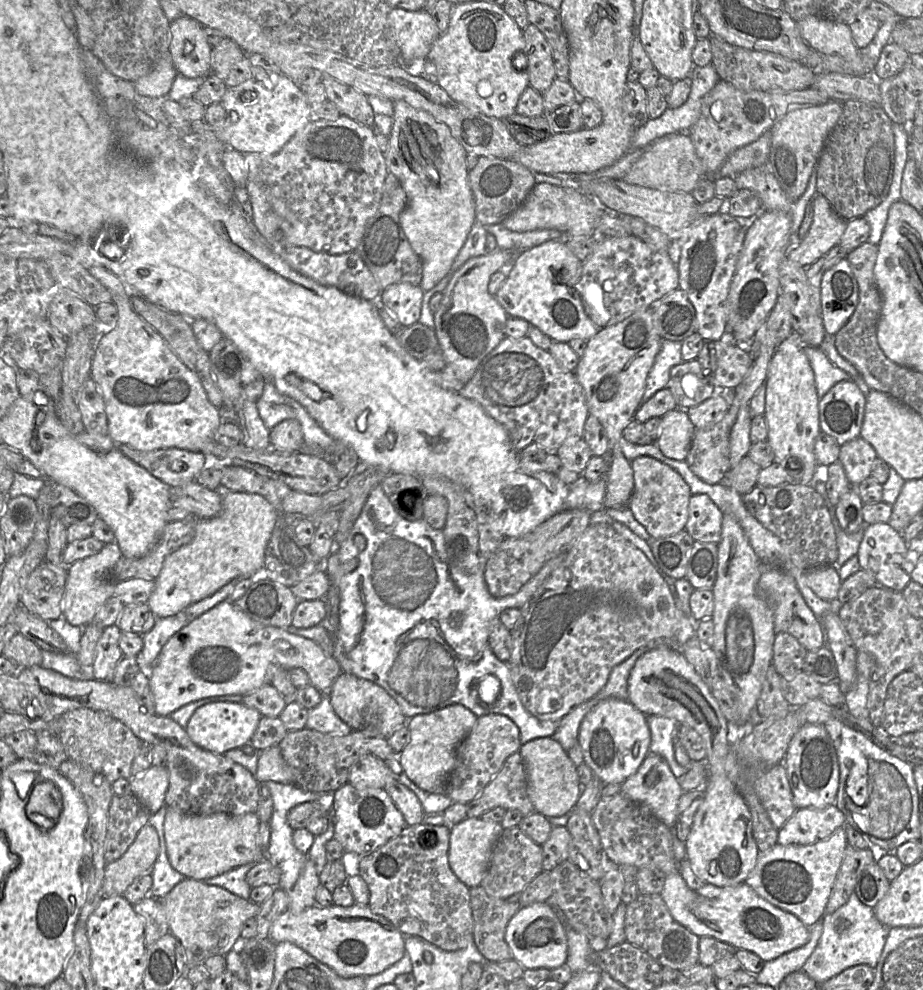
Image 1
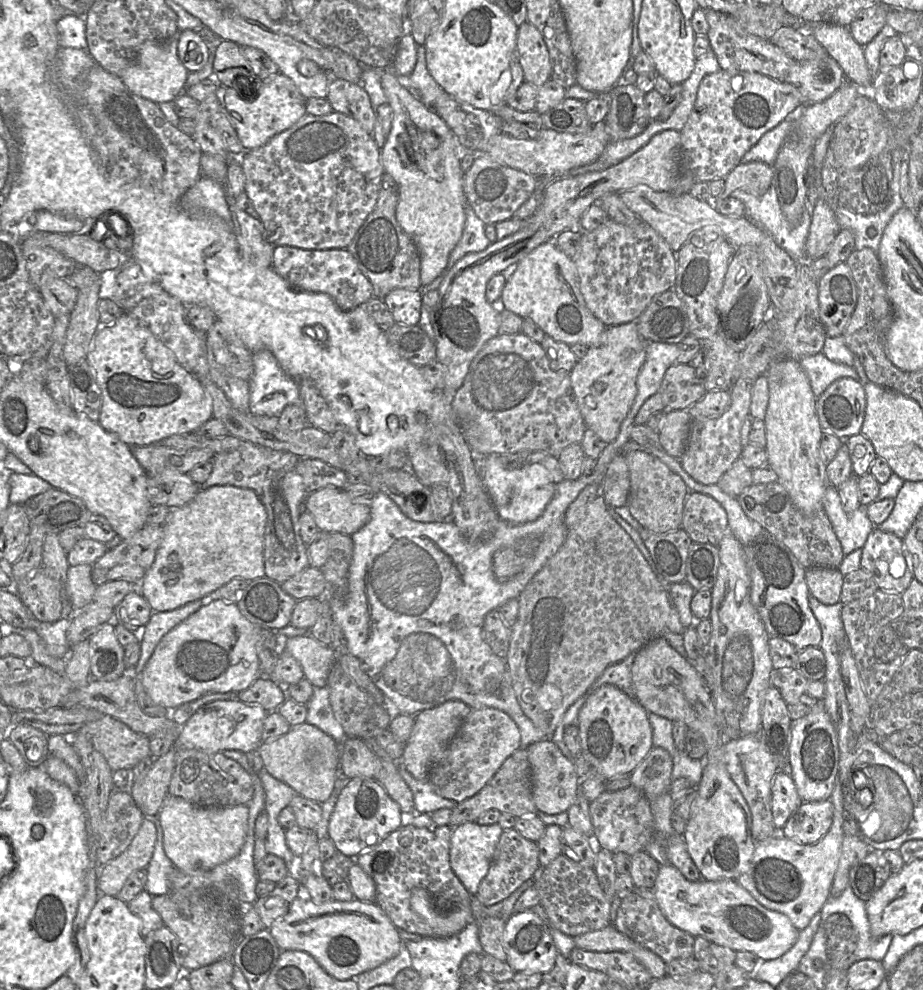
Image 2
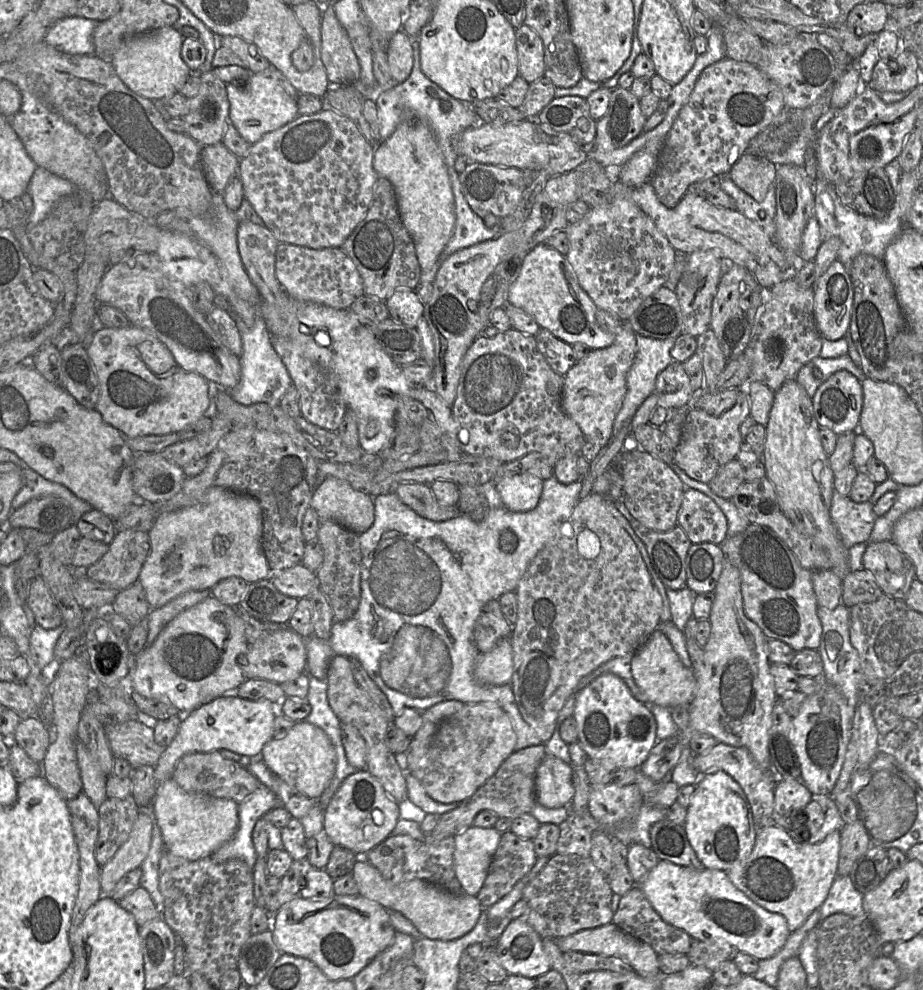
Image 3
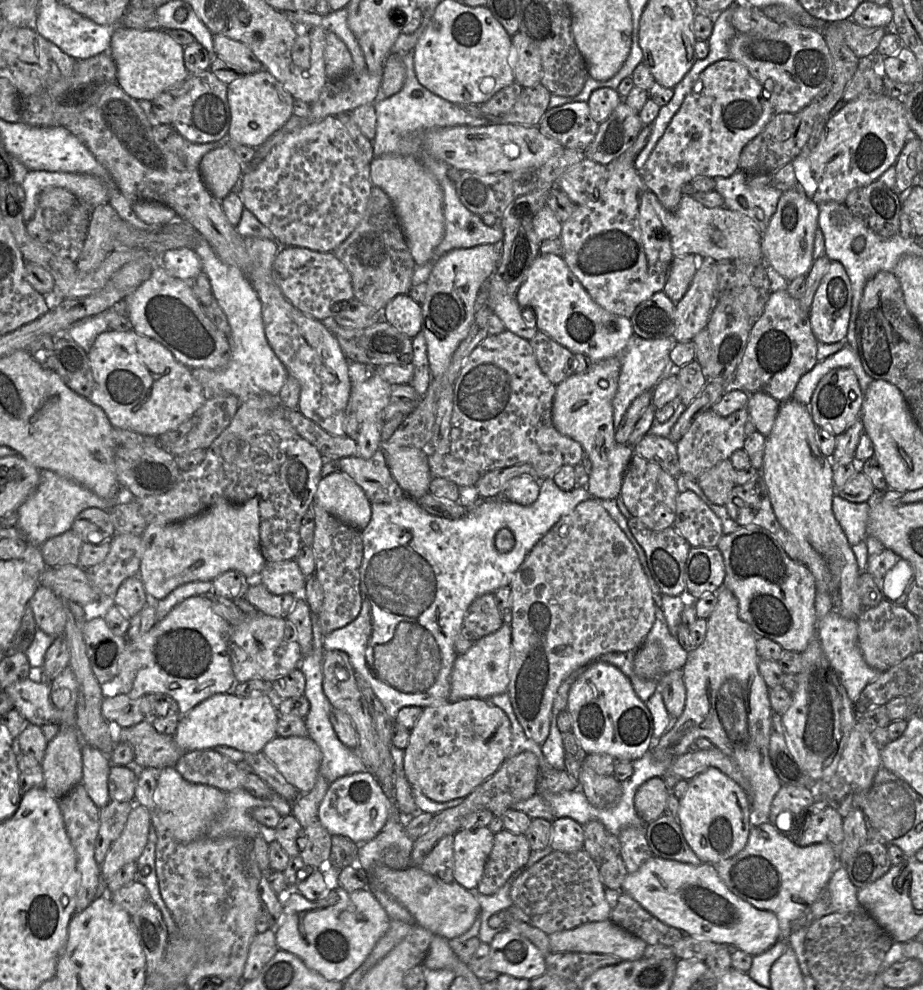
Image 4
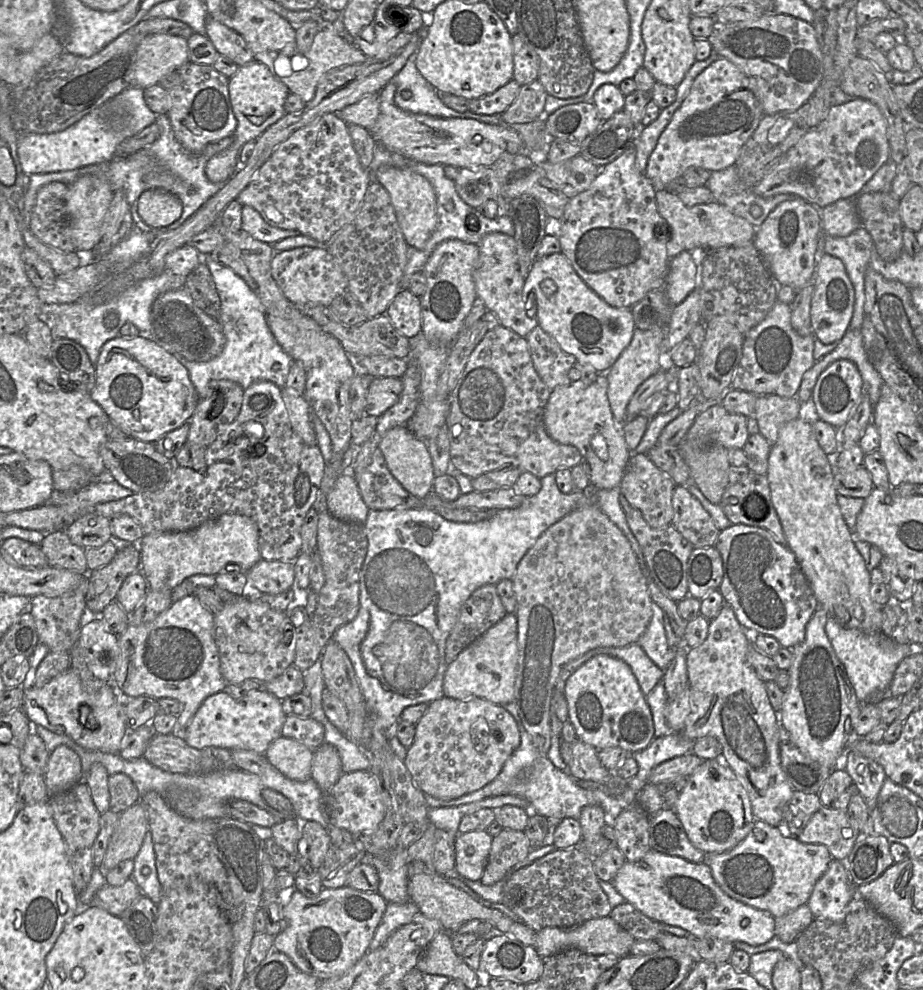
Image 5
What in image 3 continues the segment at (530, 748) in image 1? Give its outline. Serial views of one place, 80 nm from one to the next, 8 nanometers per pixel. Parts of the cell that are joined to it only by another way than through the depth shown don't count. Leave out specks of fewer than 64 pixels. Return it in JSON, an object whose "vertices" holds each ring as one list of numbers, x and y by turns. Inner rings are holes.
{"vertices":[[545,755,536,771,536,802,546,808,569,806,575,795,573,767,553,755]]}

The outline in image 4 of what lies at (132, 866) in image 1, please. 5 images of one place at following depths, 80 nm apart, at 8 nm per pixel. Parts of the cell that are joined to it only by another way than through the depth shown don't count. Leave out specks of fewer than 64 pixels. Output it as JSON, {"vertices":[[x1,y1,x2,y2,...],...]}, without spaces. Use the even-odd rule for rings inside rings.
{"vertices":[[135,804,121,835,111,844,100,865,101,878,105,883,108,883,122,866,136,862,141,856,148,842,150,823,151,817,148,811]]}

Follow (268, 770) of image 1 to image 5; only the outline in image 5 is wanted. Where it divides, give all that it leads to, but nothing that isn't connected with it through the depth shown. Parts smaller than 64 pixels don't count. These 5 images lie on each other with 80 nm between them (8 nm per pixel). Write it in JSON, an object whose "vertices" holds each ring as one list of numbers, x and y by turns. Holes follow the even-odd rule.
{"vertices":[[283,736,275,739,264,753,267,761,284,776,296,781,311,778,314,751,304,744]]}

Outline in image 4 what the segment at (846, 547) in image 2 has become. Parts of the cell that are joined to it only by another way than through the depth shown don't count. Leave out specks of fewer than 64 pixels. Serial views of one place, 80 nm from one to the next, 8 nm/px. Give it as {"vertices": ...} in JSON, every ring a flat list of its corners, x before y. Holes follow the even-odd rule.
{"vertices":[[835,493,832,502,833,513,842,527,851,546,866,541,869,501,852,502]]}

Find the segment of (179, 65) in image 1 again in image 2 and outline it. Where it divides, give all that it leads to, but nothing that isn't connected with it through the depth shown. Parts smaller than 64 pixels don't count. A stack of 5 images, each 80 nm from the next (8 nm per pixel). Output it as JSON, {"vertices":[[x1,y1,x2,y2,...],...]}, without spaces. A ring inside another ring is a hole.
{"vertices":[[192,30,179,32,178,58,189,73,200,71,209,59,209,47,205,40]]}

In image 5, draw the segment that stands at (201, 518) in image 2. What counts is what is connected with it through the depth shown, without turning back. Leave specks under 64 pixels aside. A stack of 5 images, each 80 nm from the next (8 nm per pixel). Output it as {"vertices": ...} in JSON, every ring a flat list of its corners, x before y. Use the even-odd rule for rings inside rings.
{"vertices":[[223,514,189,531,144,534,138,542,140,571,147,582,147,590,151,591,172,591,185,579,197,574,216,576,226,569,247,573,262,559,258,539,259,529,257,523,252,518,240,514]]}

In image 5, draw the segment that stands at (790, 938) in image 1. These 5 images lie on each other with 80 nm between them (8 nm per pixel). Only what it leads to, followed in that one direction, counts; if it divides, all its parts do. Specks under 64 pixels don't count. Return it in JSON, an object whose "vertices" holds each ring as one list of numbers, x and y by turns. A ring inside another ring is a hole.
{"vertices":[[650,849,637,861,625,861,611,883,644,915,659,923,681,927,693,938,712,937,759,946,775,936,775,917,727,895,715,882,706,862,693,863]]}

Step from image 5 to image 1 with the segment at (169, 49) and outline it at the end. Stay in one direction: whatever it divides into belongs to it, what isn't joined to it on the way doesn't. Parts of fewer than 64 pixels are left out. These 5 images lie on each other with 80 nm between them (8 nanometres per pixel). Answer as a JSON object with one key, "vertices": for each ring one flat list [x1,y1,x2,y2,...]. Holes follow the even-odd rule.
{"vertices":[[170,51,162,55,153,69,134,82,136,91,153,98,168,98,178,72,174,67]]}

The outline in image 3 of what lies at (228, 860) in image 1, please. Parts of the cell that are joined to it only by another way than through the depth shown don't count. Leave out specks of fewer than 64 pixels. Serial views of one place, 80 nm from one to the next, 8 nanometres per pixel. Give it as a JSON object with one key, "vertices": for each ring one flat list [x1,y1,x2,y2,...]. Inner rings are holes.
{"vertices":[[172,777,158,785,152,810,161,829,164,848,190,861,210,857,235,835,239,824,237,802,186,792]]}

